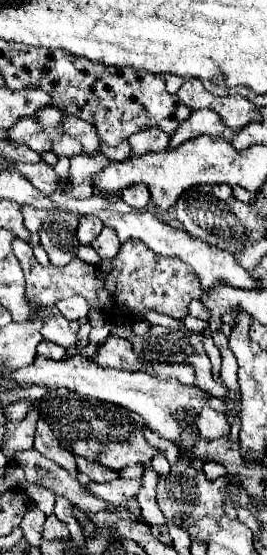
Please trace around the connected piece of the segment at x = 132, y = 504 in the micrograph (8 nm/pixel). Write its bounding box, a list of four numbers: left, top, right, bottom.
[17,449,147,525]

